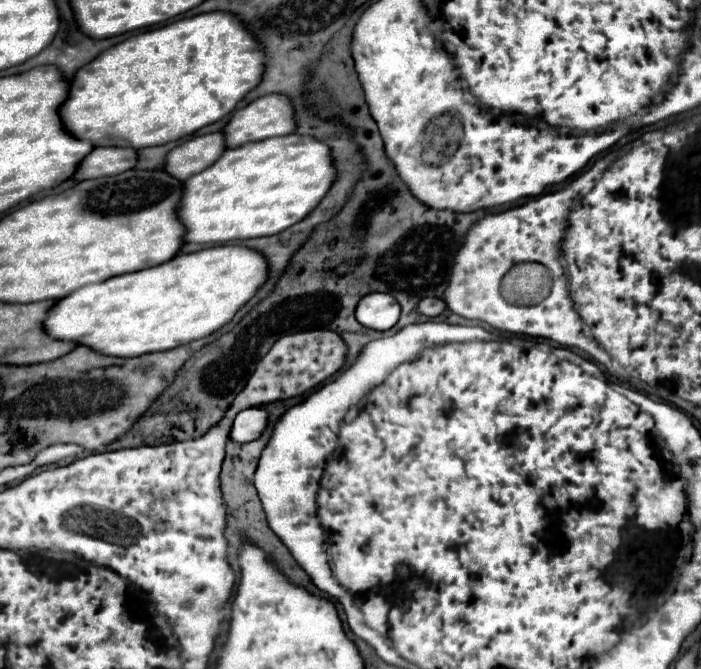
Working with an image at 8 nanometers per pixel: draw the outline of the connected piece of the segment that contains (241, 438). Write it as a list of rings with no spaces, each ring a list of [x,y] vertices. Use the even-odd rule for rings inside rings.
[[[258,406],[246,408],[238,412],[238,416],[234,418],[230,438],[236,442],[252,442],[264,432],[266,426],[268,426],[268,412],[264,408]]]

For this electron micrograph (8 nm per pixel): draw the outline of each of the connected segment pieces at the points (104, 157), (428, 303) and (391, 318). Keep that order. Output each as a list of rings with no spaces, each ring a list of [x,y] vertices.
[[[94,148],[84,160],[80,162],[80,168],[72,174],[74,180],[88,180],[88,178],[102,178],[120,174],[124,170],[130,170],[136,164],[136,150],[132,148]]]
[[[424,298],[424,300],[420,300],[420,304],[418,304],[418,310],[420,310],[424,316],[430,316],[430,318],[442,314],[444,308],[446,308],[446,304],[444,304],[444,300],[440,300],[440,298]]]
[[[374,292],[360,300],[356,308],[356,318],[366,328],[390,330],[400,318],[400,304],[388,294]]]

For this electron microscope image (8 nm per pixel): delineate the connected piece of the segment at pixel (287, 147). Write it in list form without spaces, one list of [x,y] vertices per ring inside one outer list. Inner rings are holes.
[[[288,134],[260,142],[248,142],[238,148],[228,148],[224,150],[224,156],[220,156],[220,160],[212,164],[212,168],[190,176],[184,182],[184,196],[180,198],[180,206],[176,208],[178,220],[186,230],[184,240],[196,244],[226,244],[234,240],[278,234],[306,218],[320,204],[328,188],[332,186],[334,176],[336,170],[330,158],[330,148],[310,136]]]

